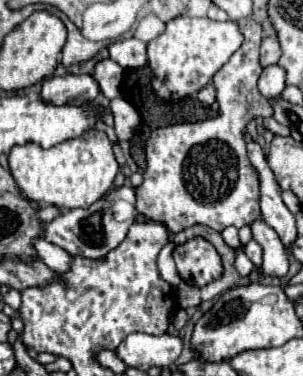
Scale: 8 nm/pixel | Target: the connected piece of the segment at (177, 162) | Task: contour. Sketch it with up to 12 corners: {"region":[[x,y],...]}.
{"region":[[261,24],[213,78],[219,116],[157,128],[137,212],[169,234],[261,216],[243,130]]}

